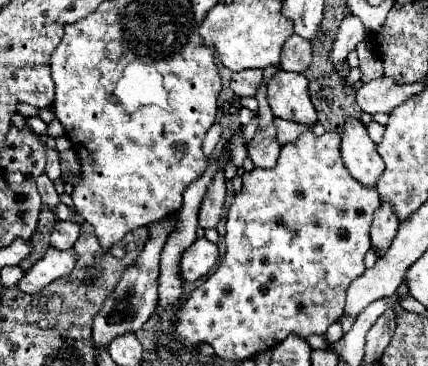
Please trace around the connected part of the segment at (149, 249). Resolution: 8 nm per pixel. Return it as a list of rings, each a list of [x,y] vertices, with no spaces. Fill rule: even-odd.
[[[169,216],[163,222],[153,222],[149,226],[149,238],[141,250],[141,254],[135,258],[135,262],[123,272],[123,276],[119,278],[115,290],[105,298],[99,314],[95,316],[93,322],[93,338],[95,338],[95,346],[109,346],[109,342],[125,332],[137,332],[153,314],[155,306],[157,306],[157,286],[159,286],[159,258],[161,258],[161,250],[167,242],[167,238],[177,230],[177,216]]]

